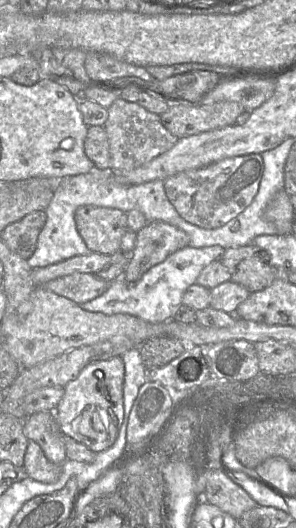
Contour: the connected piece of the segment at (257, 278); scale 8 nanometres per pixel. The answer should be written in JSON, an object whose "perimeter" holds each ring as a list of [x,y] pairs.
{"perimeter":[[[253,244],[225,249],[219,259],[231,275],[230,281],[254,293],[272,284],[279,276],[269,264],[269,254]]]}

